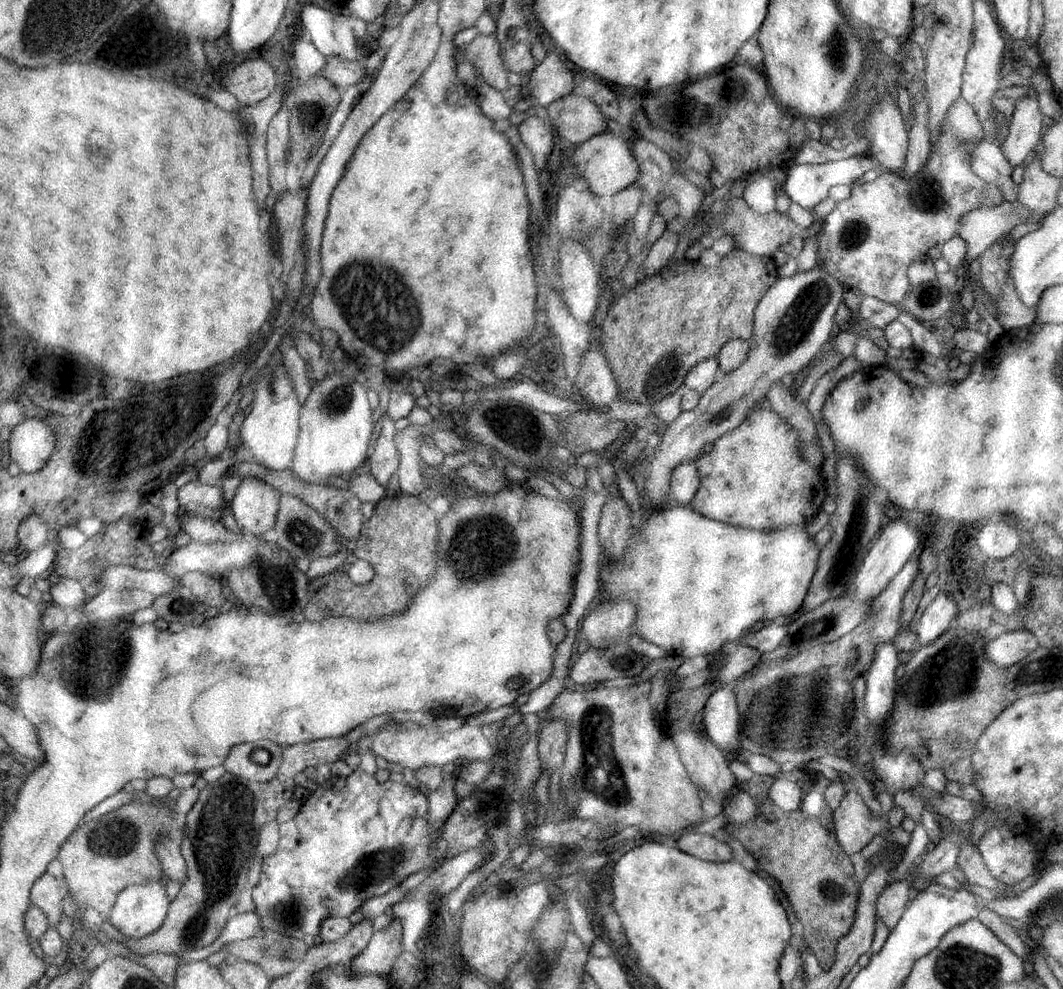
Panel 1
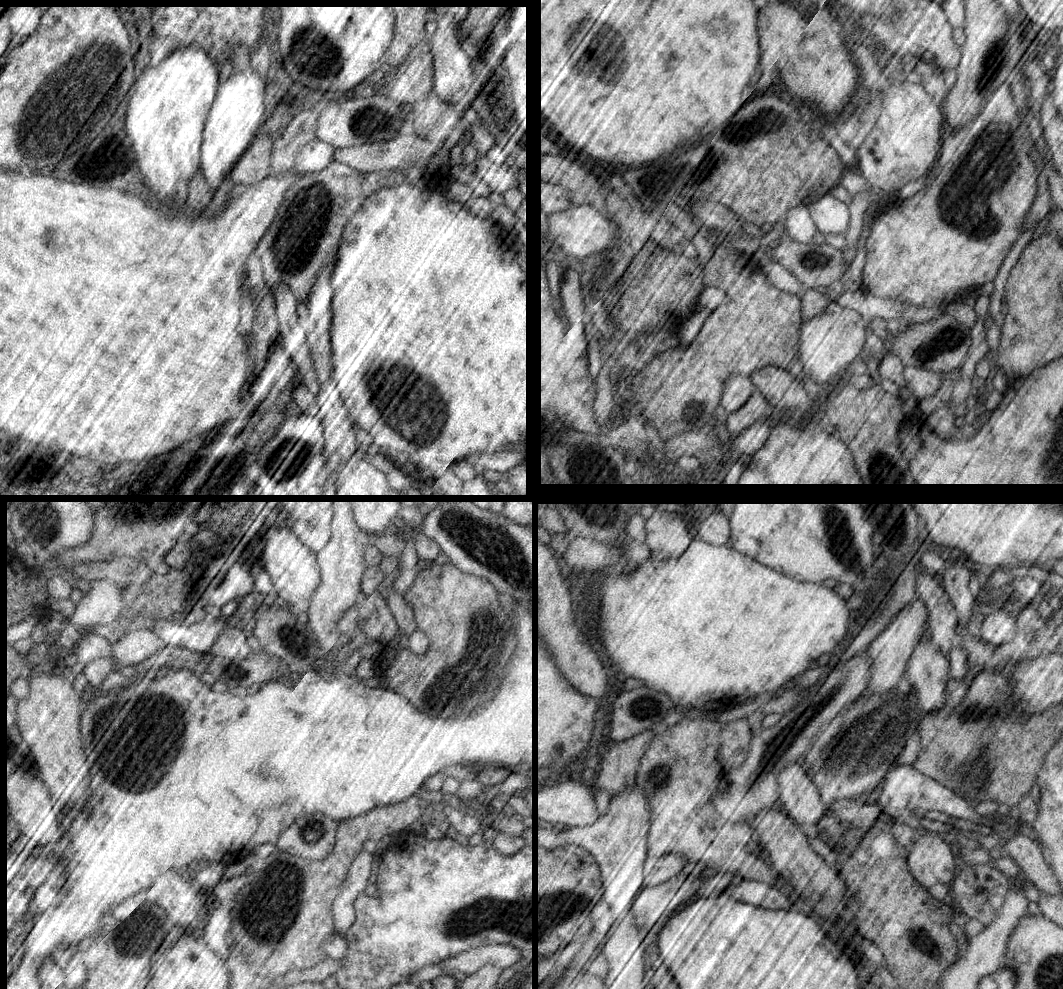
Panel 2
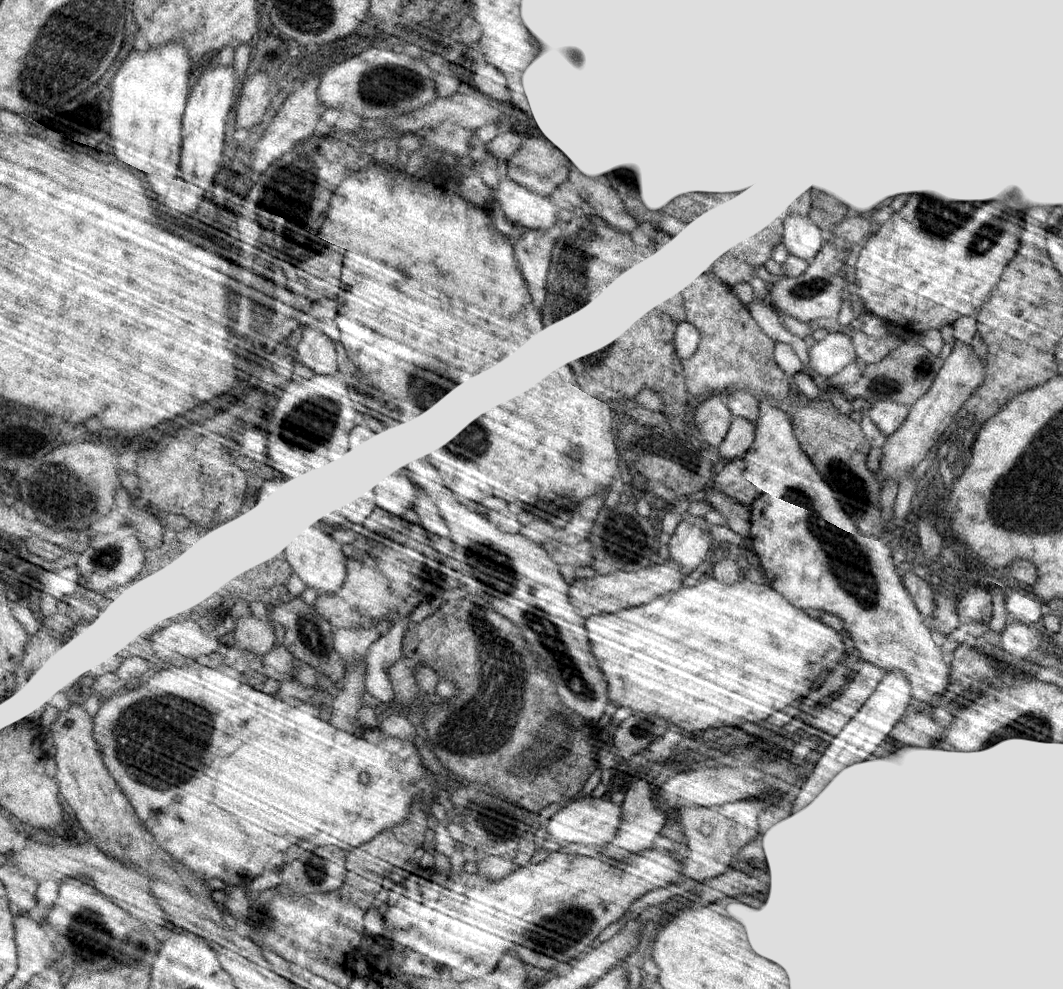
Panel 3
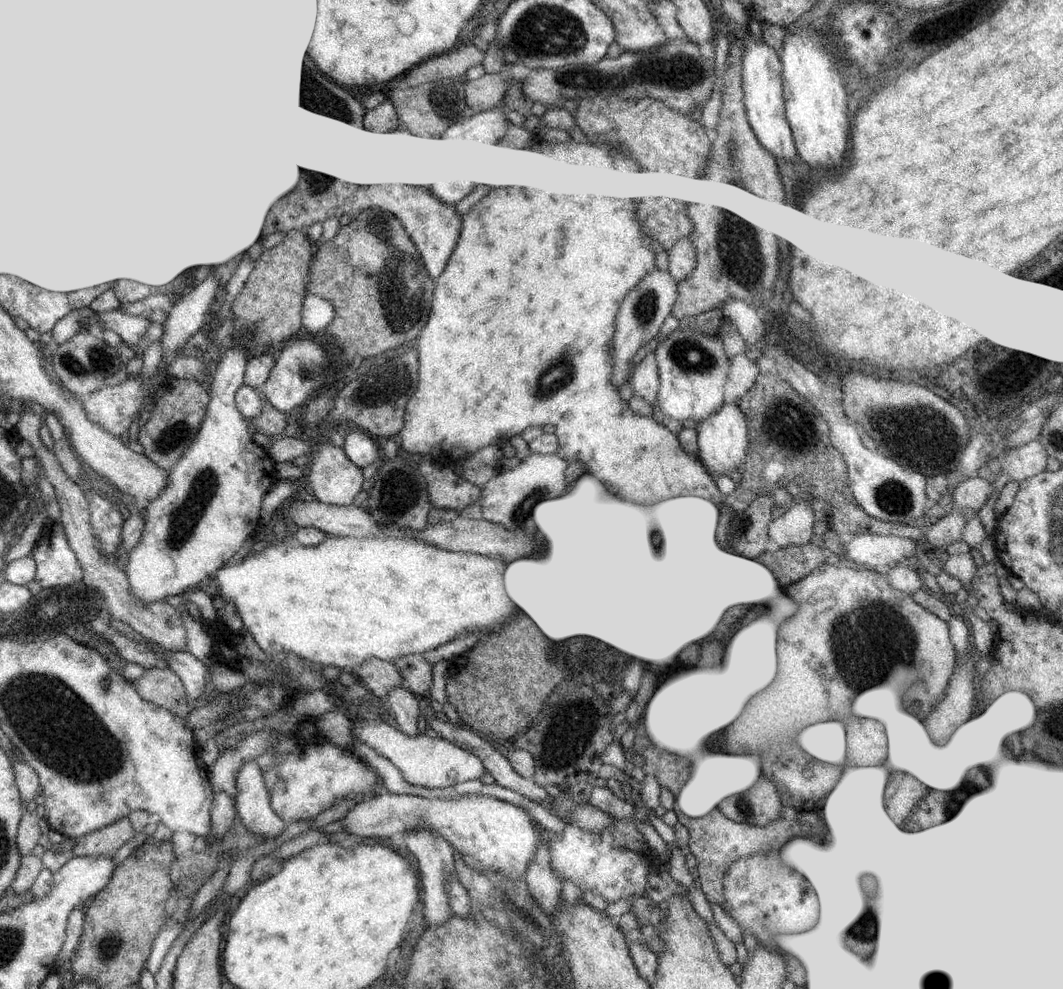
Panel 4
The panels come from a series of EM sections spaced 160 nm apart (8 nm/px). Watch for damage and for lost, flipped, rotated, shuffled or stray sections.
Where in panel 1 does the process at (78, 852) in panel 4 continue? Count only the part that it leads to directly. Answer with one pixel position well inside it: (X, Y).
(854, 825)

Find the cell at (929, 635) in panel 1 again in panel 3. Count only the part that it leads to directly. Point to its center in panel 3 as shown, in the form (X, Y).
(1021, 640)

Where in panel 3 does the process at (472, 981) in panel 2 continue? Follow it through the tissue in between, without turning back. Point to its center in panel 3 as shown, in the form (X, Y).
(510, 975)

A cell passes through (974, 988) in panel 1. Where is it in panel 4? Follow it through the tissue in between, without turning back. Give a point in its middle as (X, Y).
(11, 956)

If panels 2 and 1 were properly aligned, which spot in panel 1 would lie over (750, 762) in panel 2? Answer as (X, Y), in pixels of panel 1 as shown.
(696, 720)

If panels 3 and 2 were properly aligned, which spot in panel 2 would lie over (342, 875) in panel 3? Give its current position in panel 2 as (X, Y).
(332, 851)

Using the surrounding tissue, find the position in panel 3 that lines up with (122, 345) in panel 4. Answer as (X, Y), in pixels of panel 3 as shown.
(864, 361)

